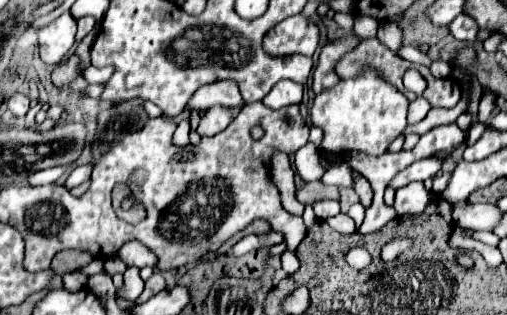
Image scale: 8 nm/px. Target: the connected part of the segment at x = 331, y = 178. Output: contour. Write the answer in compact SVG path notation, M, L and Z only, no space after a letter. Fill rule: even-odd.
M341 164L341 166L331 166L325 176L321 178L323 184L333 184L337 188L351 188L353 184L353 178L351 178L351 172L349 172L349 164Z

